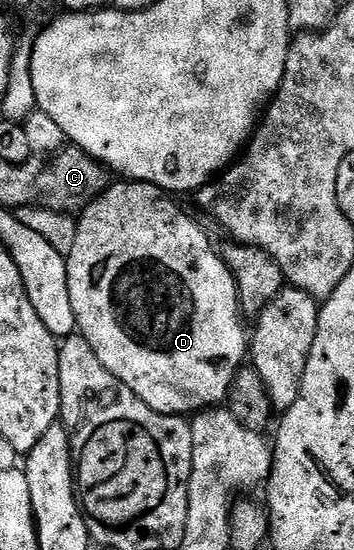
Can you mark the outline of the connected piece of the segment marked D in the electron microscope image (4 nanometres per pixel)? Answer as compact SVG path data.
M121 179L110 184L104 193L99 194L92 203L81 210L77 217L77 230L75 231L75 247L65 258L67 263L67 291L71 291L71 311L75 311L77 328L80 336L91 343L95 355L99 355L99 363L111 371L143 403L147 403L155 411L171 413L174 415L193 415L198 411L212 409L220 406L228 398L229 389L232 387L237 373L247 361L247 354L251 349L251 337L245 333L246 318L241 312L241 300L237 297L237 284L233 273L229 269L229 262L213 250L209 237L176 205L172 196L166 195L155 185L146 181L130 181Z

